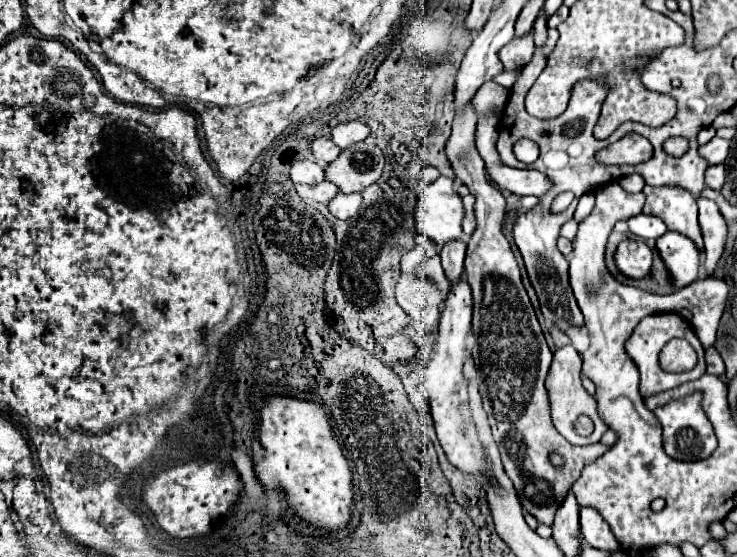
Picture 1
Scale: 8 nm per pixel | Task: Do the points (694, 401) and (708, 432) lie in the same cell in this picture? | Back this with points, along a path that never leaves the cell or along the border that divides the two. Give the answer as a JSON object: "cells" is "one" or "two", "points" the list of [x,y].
{"cells":"one","points":[[693,417]]}

